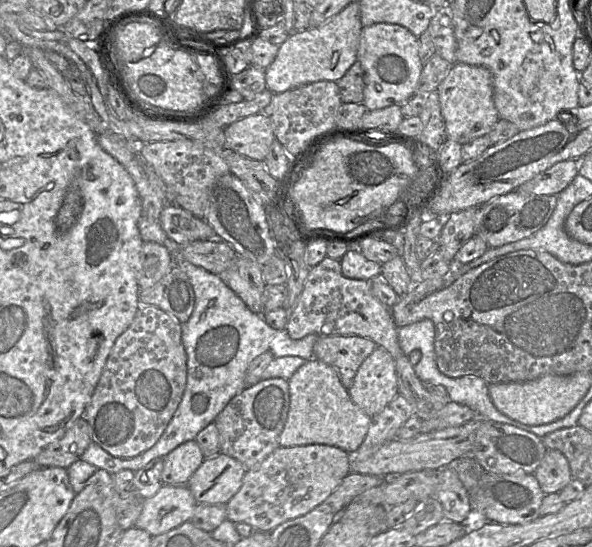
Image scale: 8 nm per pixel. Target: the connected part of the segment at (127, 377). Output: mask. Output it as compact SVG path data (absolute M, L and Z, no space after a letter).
M141 305L129 327L115 341L91 400L86 407L84 418L91 426L92 441L110 455L119 458L133 458L147 451L159 440L177 410L186 388L186 382L187 354L182 343L182 324L156 306Z

